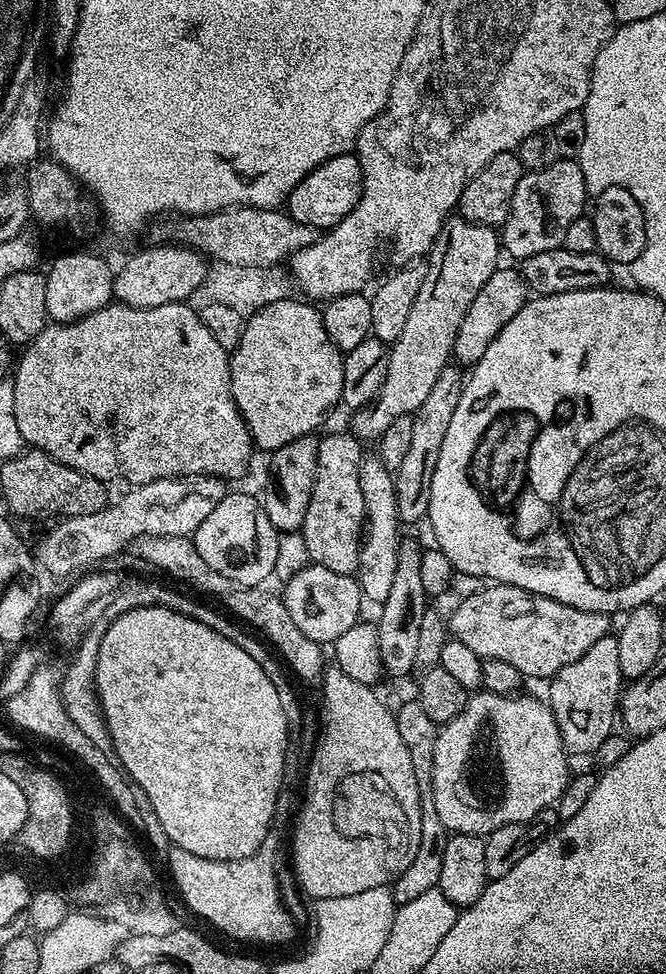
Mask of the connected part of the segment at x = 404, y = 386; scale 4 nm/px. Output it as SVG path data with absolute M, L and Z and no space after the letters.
M463 218L455 219L445 223L439 243L448 245L431 257L432 264L427 265L425 281L414 300L413 309L407 315L406 324L402 326L402 334L390 344L386 382L382 382L382 390L378 390L372 403L351 413L351 431L361 441L379 441L390 422L411 416L418 406L422 406L422 402L426 402L438 374L453 357L456 335L471 303L501 263L502 240L497 229L486 228Z

